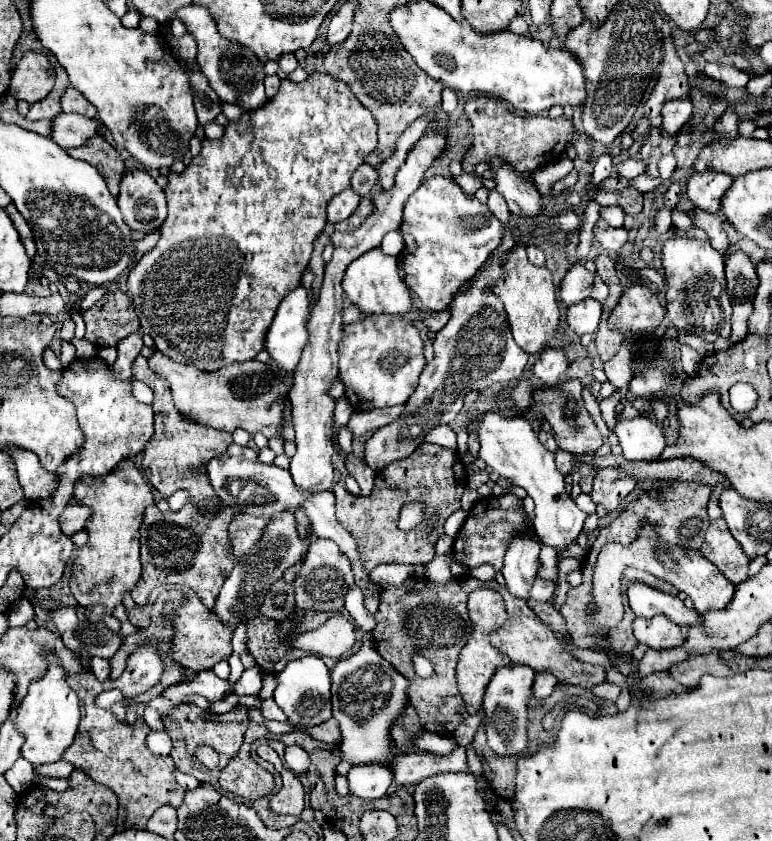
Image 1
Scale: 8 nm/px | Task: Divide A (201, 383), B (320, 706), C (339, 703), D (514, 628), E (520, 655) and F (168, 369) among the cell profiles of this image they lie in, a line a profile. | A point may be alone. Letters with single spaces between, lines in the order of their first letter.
A F
B
C
D E

